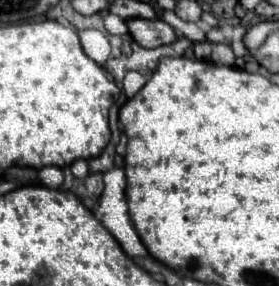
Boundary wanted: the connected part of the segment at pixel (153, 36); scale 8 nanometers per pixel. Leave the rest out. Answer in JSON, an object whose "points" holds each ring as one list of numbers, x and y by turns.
{"points":[[133,18,125,22,129,28,129,36,137,40,143,48,157,48,163,44,171,44,177,36,169,24,163,20,145,20,145,18]]}

